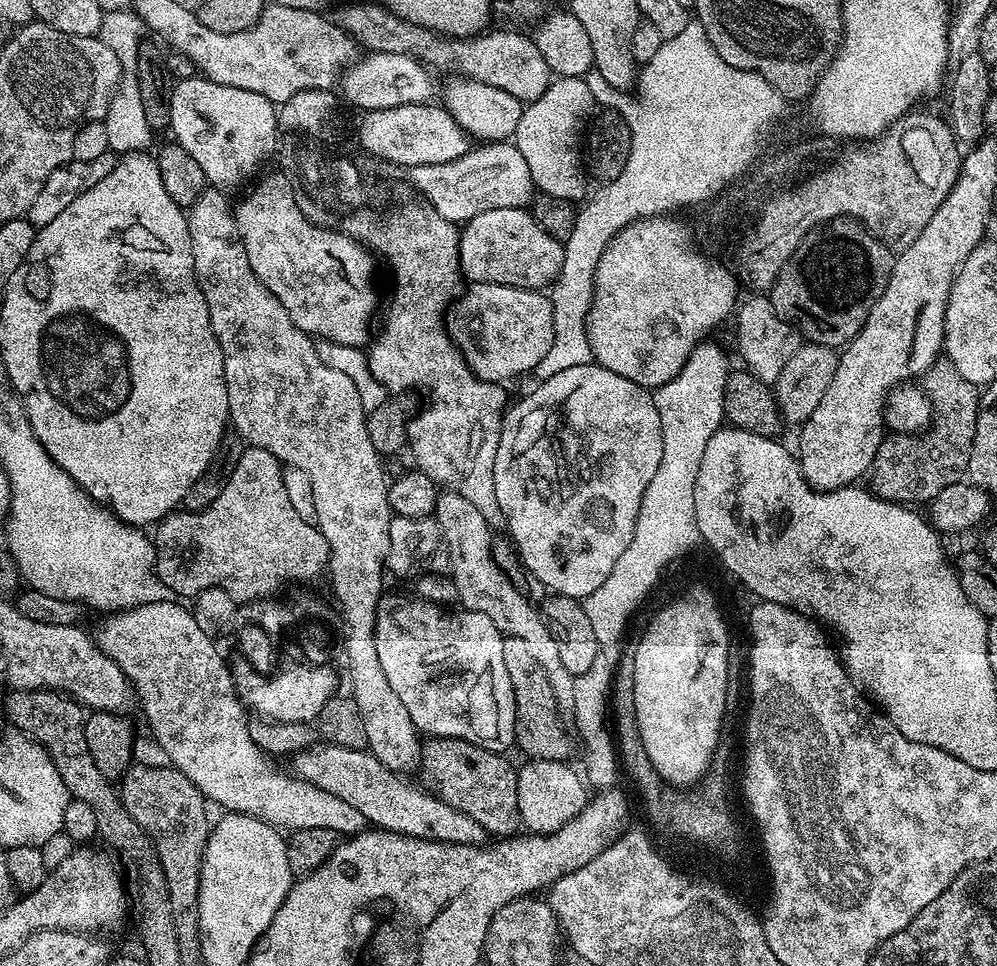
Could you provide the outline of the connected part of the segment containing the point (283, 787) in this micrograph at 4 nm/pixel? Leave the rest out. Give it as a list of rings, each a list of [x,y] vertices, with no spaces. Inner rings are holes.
[[[154,602],[140,604],[136,608],[116,610],[94,632],[98,647],[118,665],[122,674],[126,674],[134,689],[138,708],[140,704],[157,746],[168,755],[167,763],[186,774],[186,778],[190,778],[190,782],[198,786],[205,801],[213,805],[221,804],[228,812],[245,812],[246,815],[264,820],[277,829],[326,826],[326,830],[334,830],[344,838],[357,836],[365,831],[369,827],[366,814],[361,814],[357,808],[350,806],[350,802],[334,798],[334,794],[297,778],[291,771],[288,773],[276,768],[277,761],[269,758],[256,745],[254,738],[250,738],[249,715],[247,717],[244,714],[245,705],[236,694],[229,665],[226,660],[224,664],[219,650],[216,649],[217,641],[205,634],[202,626],[198,626],[195,615],[189,609],[187,612],[184,607],[183,603]]]

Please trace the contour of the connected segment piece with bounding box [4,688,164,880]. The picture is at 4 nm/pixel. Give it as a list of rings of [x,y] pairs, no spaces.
[[[13,689],[7,694],[4,710],[13,723],[12,726],[47,750],[55,769],[62,777],[62,782],[66,784],[69,795],[75,800],[86,803],[90,806],[90,810],[93,810],[98,823],[99,839],[104,840],[110,847],[124,852],[124,858],[128,863],[143,866],[144,879],[163,879],[164,871],[151,841],[134,822],[134,818],[120,800],[119,791],[100,772],[90,754],[85,738],[86,714],[83,707],[55,689]]]

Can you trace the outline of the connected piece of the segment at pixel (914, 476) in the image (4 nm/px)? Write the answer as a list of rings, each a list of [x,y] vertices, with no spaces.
[[[937,358],[928,367],[928,371],[922,377],[922,387],[932,403],[932,422],[923,434],[909,434],[898,432],[885,435],[884,440],[878,446],[878,454],[874,458],[870,469],[872,476],[871,491],[882,500],[888,500],[892,504],[905,506],[927,505],[946,486],[961,483],[965,479],[970,462],[970,450],[974,446],[974,430],[980,413],[981,389],[977,385],[966,382],[962,374],[946,358]]]

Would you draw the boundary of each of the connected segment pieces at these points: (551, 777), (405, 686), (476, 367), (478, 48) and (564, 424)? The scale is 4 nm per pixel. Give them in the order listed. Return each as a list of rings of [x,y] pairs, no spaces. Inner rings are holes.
[[[529,759],[528,765],[516,774],[518,786],[518,810],[521,825],[532,834],[549,834],[559,831],[583,810],[590,799],[589,789],[581,773],[562,760]]]
[[[391,594],[385,595],[381,599],[379,611],[383,614],[377,615],[376,617],[376,645],[378,646],[378,662],[382,662],[382,674],[386,674],[386,682],[390,682],[390,690],[394,690],[394,694],[398,694],[398,698],[402,698],[402,706],[406,706],[406,714],[410,714],[410,718],[416,724],[417,729],[421,733],[429,732],[427,735],[432,738],[443,738],[446,740],[465,740],[471,744],[477,744],[482,746],[486,750],[491,752],[499,752],[501,754],[507,753],[513,745],[516,743],[516,707],[514,706],[514,686],[510,682],[510,674],[506,674],[506,661],[502,658],[502,642],[504,636],[496,629],[494,622],[490,622],[490,618],[486,618],[486,614],[481,612],[470,612],[467,610],[459,610],[460,612],[448,612],[452,610],[445,610],[441,605],[430,604],[426,600],[419,598],[413,598],[411,595],[408,596],[391,596]]]
[[[477,284],[465,291],[451,305],[450,335],[469,368],[480,380],[505,382],[511,376],[531,373],[546,358],[554,342],[554,314],[551,299],[543,291],[534,288],[511,288],[505,284]]]
[[[380,2],[343,4],[335,9],[334,22],[365,53],[406,54],[431,69],[446,70],[452,72],[448,74],[506,90],[523,104],[541,97],[554,78],[545,56],[541,54],[539,43],[514,30],[491,29],[476,37],[451,37],[398,18]]]
[[[595,362],[562,370],[562,374],[554,374],[550,379],[539,381],[535,386],[536,392],[530,393],[525,400],[518,401],[513,408],[511,405],[504,417],[504,426],[494,458],[494,486],[498,494],[498,506],[504,512],[507,535],[528,572],[534,574],[534,578],[538,578],[545,589],[583,601],[585,596],[594,594],[594,590],[598,590],[598,586],[602,586],[606,578],[610,578],[614,562],[622,558],[622,550],[626,550],[626,546],[630,546],[630,538],[634,538],[634,526],[638,510],[642,506],[642,498],[646,494],[646,486],[650,486],[650,478],[654,478],[655,472],[658,471],[658,462],[662,462],[662,422],[649,389],[630,382]]]

